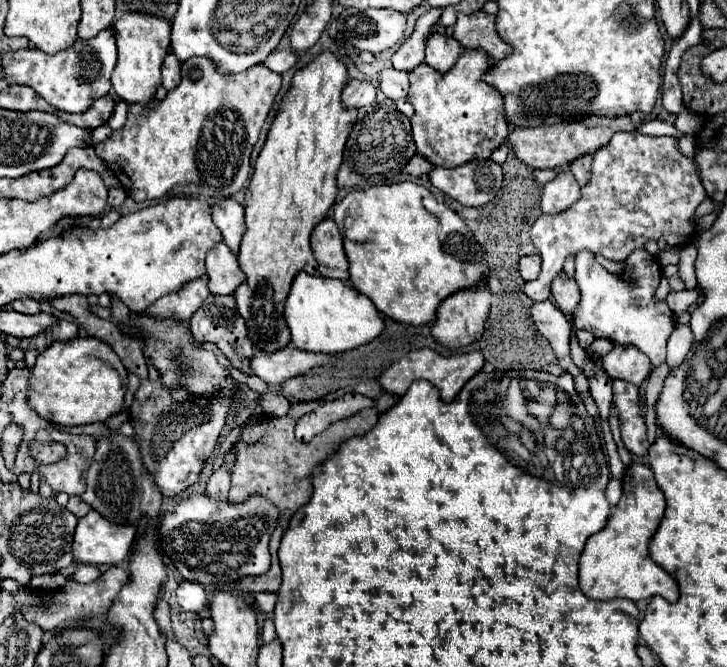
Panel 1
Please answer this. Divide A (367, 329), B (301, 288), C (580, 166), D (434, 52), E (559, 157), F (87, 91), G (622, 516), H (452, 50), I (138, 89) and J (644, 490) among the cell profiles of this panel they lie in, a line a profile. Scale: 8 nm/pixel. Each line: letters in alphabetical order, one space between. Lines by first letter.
A B
C
D H
E
F
G J
I

